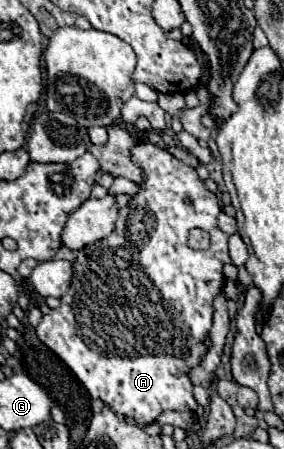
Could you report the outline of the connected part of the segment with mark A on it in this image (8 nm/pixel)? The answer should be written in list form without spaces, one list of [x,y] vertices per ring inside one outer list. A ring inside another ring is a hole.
[[[138,142],[132,148],[132,160],[144,170],[146,178],[142,180],[144,190],[140,194],[136,194],[132,198],[132,202],[128,204],[128,208],[122,208],[116,220],[116,228],[114,232],[104,238],[98,240],[86,248],[82,248],[78,252],[78,258],[74,262],[74,278],[72,278],[72,288],[68,290],[68,294],[62,298],[62,304],[58,310],[52,310],[50,314],[46,314],[42,318],[42,322],[36,326],[36,334],[38,338],[52,350],[56,352],[64,364],[78,376],[78,380],[86,386],[86,390],[90,392],[92,398],[102,400],[110,410],[114,410],[116,414],[122,414],[126,418],[132,418],[138,426],[146,426],[156,422],[156,418],[166,412],[166,410],[178,410],[178,412],[194,412],[198,402],[192,396],[192,382],[188,372],[202,360],[202,356],[208,352],[208,336],[210,336],[210,328],[212,328],[212,302],[214,298],[220,294],[222,286],[224,286],[224,264],[230,262],[228,256],[228,236],[218,228],[218,214],[220,214],[220,206],[218,206],[218,198],[204,188],[204,182],[198,178],[194,168],[188,168],[186,164],[180,164],[180,160],[176,160],[174,156],[168,156],[168,152],[164,152],[162,148],[156,148],[148,142]],[[192,228],[202,228],[210,234],[210,246],[208,250],[192,250],[188,246],[188,232]]]

